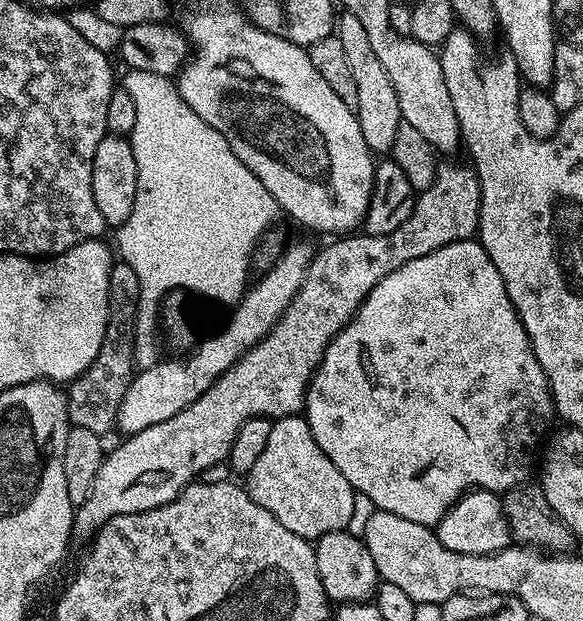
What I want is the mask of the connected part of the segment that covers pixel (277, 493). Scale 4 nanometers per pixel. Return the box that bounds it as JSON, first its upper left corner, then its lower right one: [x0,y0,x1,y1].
[244,415,356,542]

